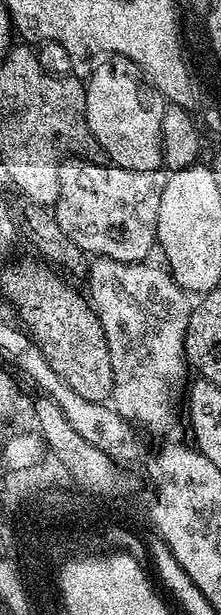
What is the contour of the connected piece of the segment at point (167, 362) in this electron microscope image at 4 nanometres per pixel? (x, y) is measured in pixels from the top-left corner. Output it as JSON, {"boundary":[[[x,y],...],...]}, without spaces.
{"boundary":[[[95,257],[88,267],[88,276],[86,279],[86,284],[90,290],[88,291],[88,298],[93,306],[93,310],[99,316],[100,323],[102,324],[103,332],[106,334],[106,344],[107,352],[110,357],[110,366],[113,369],[114,373],[114,388],[112,389],[111,403],[114,410],[118,412],[123,418],[127,419],[128,422],[131,422],[132,425],[138,427],[139,429],[143,428],[161,438],[168,440],[177,439],[180,435],[180,426],[182,430],[182,420],[177,416],[176,396],[178,390],[176,388],[177,384],[185,385],[187,383],[186,376],[190,374],[189,367],[187,365],[187,358],[184,357],[185,350],[185,336],[186,328],[189,327],[189,318],[192,315],[193,303],[189,293],[178,285],[177,282],[173,279],[170,272],[165,267],[150,266],[148,262],[122,262],[118,260],[110,260],[109,258],[99,258]]]}

